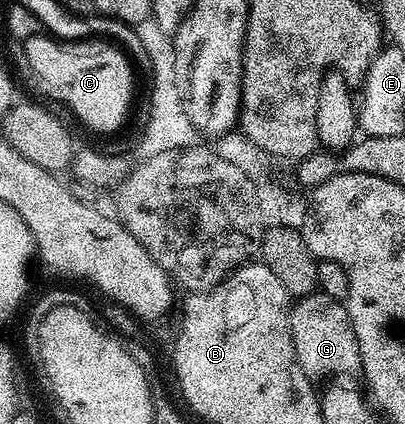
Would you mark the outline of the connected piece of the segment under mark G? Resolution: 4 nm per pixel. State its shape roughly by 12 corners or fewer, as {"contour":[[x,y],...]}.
{"contour":[[297,297],[290,329],[310,381],[361,373],[343,301]]}

